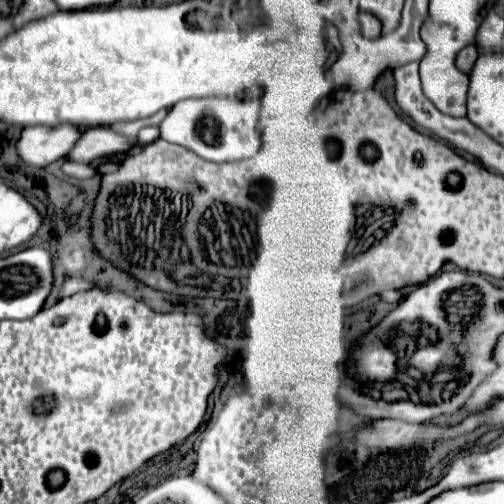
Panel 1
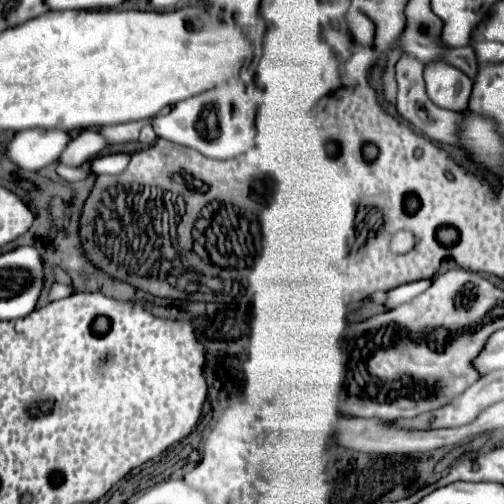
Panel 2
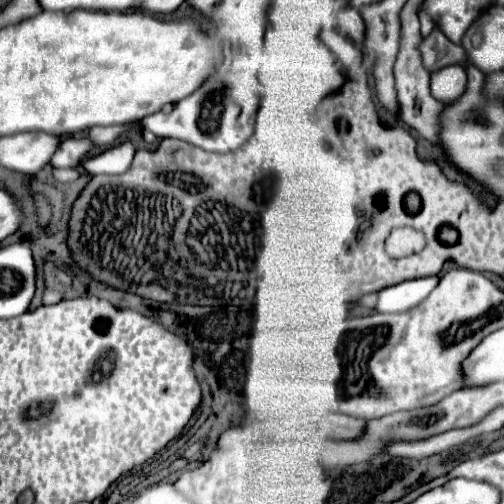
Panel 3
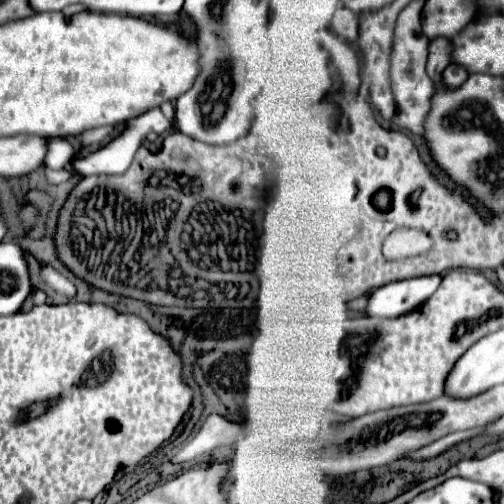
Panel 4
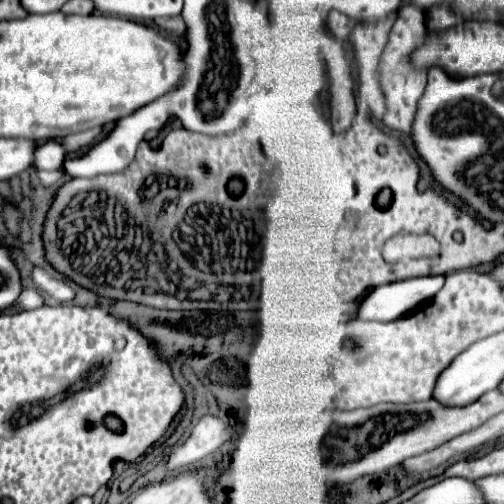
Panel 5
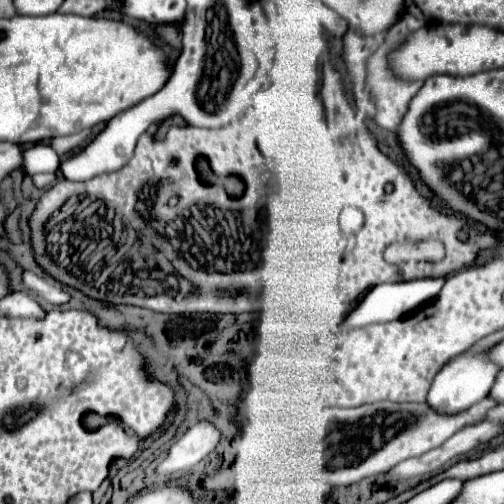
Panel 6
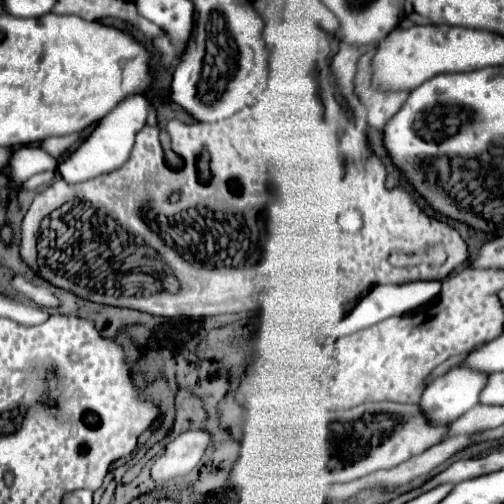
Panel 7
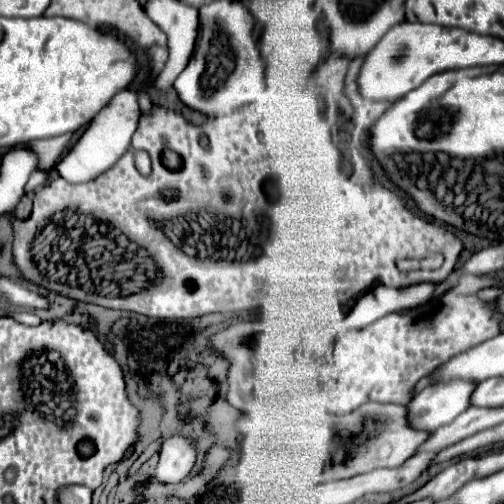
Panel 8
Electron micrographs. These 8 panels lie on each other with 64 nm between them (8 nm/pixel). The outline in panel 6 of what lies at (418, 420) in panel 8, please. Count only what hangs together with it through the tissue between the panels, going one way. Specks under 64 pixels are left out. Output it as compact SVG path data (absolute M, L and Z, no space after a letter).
M488 342L486 346L472 348L464 354L460 354L460 356L456 356L452 362L448 362L436 374L426 402L432 404L438 412L460 412L460 410L470 408L472 404L480 402L484 396L488 396L488 392L494 386L494 380L496 380L498 372L502 370L496 362L490 360L490 350L494 348L494 344L496 342Z

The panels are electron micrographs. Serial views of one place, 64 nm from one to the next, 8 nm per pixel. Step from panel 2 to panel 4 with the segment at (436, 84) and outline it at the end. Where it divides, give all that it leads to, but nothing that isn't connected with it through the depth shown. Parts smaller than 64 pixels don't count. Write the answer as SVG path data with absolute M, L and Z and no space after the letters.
M446 68L442 72L442 80L444 84L448 84L448 90L456 90L460 88L468 78L468 72L464 68Z

